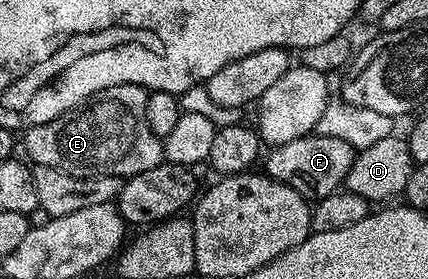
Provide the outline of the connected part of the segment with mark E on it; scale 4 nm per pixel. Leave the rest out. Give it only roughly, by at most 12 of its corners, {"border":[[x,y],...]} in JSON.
{"border":[[104,88],[29,126],[34,166],[125,180],[156,168],[164,142],[147,93]]}

